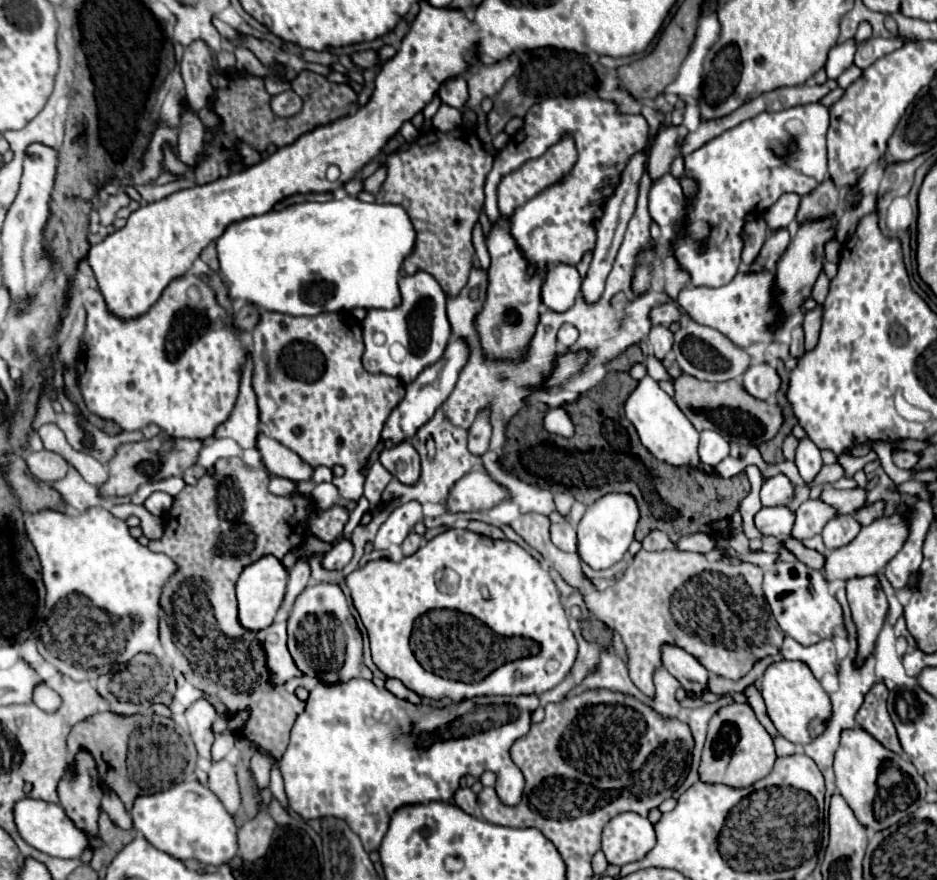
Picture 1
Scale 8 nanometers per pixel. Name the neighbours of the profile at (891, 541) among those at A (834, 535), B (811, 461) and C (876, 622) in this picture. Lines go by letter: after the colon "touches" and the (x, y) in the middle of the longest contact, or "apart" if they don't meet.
A: touches (847, 543)
B: apart
C: touches (860, 576)

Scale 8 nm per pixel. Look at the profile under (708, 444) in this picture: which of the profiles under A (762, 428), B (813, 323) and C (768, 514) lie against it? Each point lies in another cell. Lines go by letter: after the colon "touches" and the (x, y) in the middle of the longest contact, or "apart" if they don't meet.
A: touches (717, 432)
B: apart
C: apart

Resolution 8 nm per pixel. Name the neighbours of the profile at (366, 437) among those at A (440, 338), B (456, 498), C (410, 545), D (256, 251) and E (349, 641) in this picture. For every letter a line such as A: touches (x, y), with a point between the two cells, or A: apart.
A: touches (365, 368)
B: apart
C: apart
D: touches (289, 314)
E: apart

